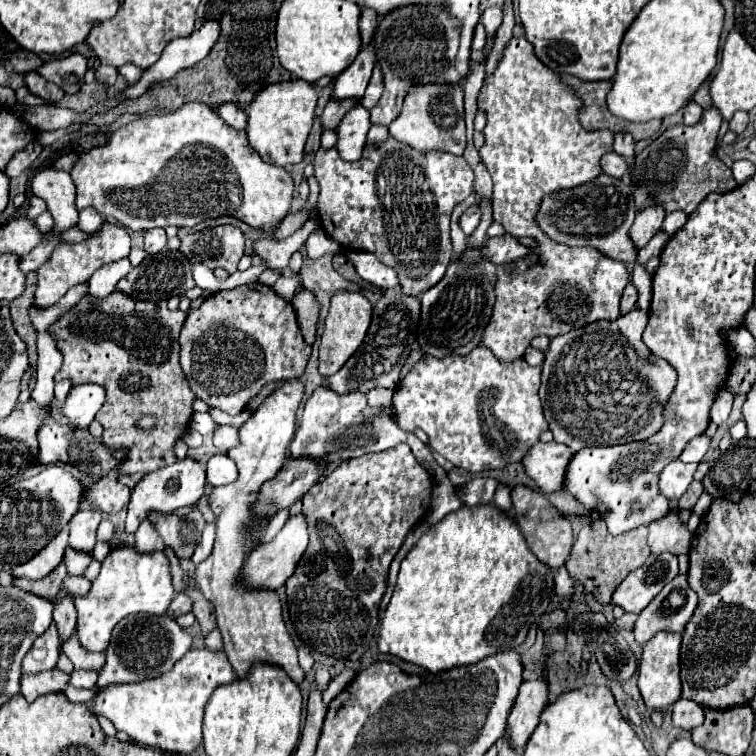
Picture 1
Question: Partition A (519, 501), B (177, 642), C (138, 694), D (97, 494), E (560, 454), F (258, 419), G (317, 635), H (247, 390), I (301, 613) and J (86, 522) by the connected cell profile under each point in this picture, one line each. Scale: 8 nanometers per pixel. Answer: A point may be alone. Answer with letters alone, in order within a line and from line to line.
A
B
C
D
E
F
G I
H
J

